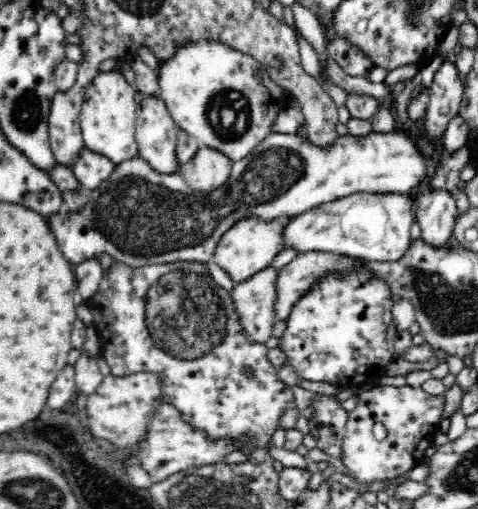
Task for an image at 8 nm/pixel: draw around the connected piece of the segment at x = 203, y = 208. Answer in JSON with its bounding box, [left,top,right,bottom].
[45,130,431,268]

